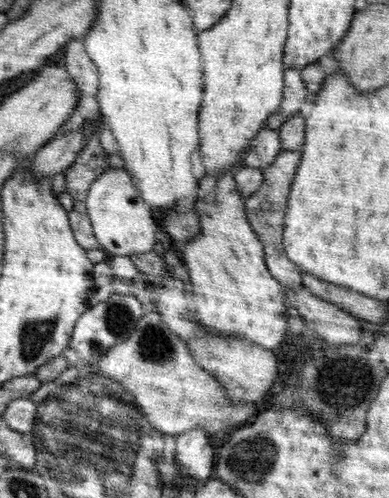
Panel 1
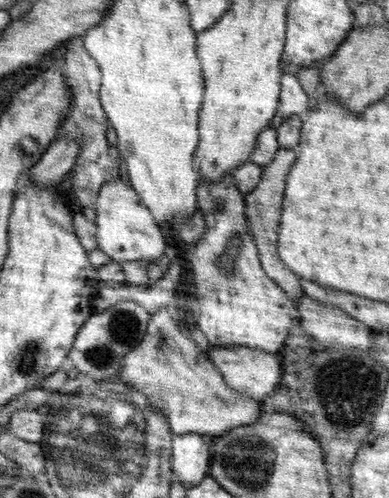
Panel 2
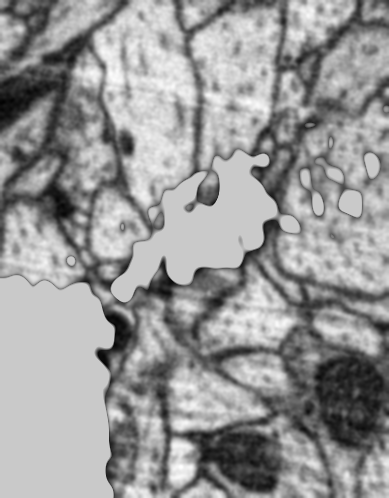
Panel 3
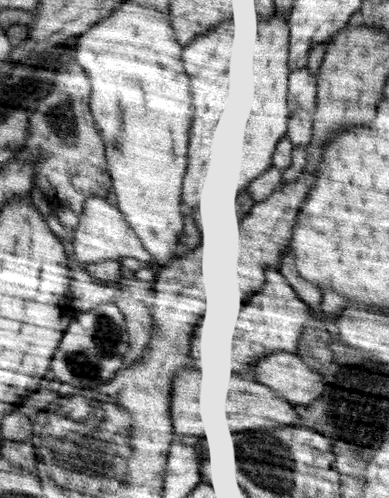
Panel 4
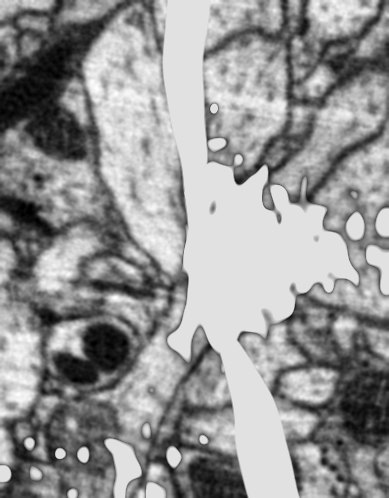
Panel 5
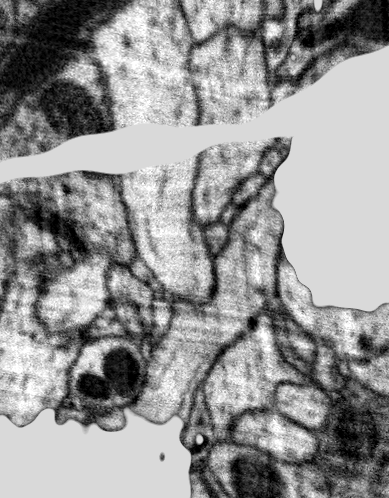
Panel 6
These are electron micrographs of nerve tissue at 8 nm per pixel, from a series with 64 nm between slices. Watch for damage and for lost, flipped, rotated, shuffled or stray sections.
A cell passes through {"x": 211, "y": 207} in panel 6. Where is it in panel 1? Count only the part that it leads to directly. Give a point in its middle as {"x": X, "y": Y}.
{"x": 244, "y": 52}

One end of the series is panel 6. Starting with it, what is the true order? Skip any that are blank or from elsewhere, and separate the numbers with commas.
6, 5, 4, 3, 2, 1

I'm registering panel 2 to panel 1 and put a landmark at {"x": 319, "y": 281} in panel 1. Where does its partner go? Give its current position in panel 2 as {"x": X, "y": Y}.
{"x": 317, "y": 280}

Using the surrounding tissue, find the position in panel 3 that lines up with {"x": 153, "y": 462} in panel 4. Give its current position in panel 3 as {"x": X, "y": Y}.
{"x": 151, "y": 461}

